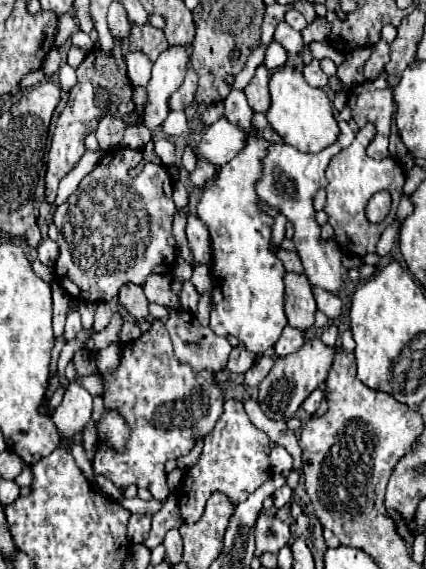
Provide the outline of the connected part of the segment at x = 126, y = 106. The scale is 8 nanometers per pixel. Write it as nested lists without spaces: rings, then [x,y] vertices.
[[[114,39],[114,49],[112,51],[104,51],[92,49],[86,59],[82,61],[82,65],[76,69],[78,73],[78,83],[74,89],[70,89],[70,97],[68,103],[64,107],[64,111],[60,113],[58,121],[56,121],[56,129],[52,135],[52,147],[48,153],[48,171],[46,171],[46,199],[50,203],[54,203],[56,199],[56,191],[58,191],[58,183],[60,179],[78,163],[78,159],[84,153],[84,137],[88,133],[92,133],[98,125],[98,121],[106,115],[112,117],[120,117],[126,119],[128,113],[134,111],[134,103],[132,103],[132,83],[128,79],[126,73],[126,63],[124,63],[124,55],[122,55],[122,43],[118,39]]]

